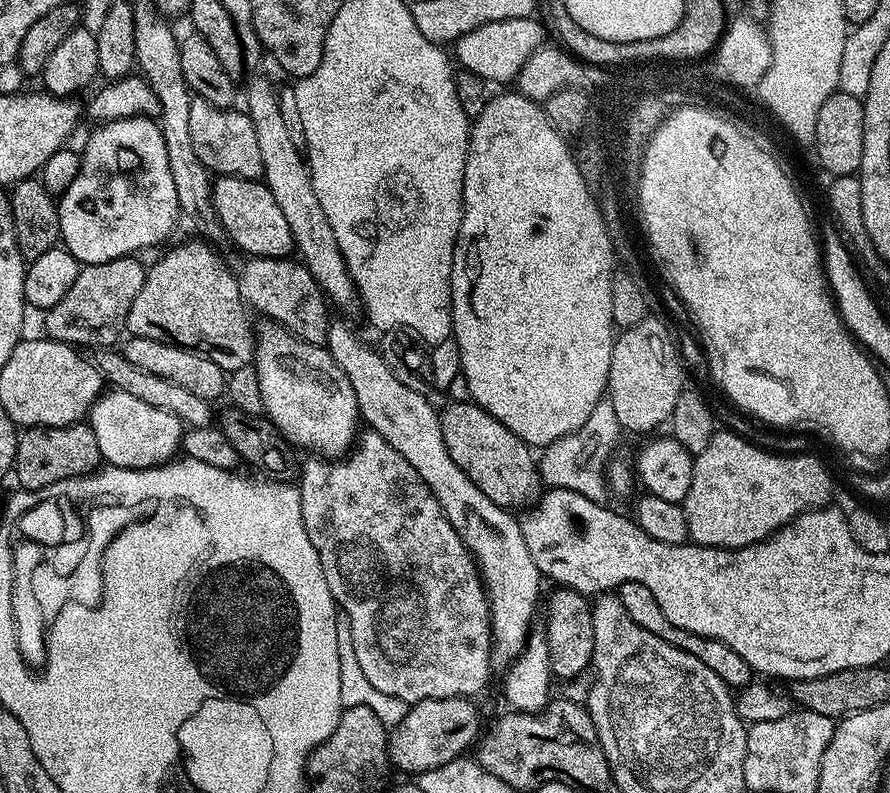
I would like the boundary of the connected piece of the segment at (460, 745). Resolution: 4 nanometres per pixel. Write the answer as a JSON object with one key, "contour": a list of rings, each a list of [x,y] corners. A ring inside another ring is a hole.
{"contour":[[[455,696],[454,698],[430,698],[411,705],[409,713],[402,722],[391,729],[386,740],[386,756],[392,759],[396,768],[404,772],[419,774],[446,766],[446,762],[461,759],[464,752],[477,743],[481,735],[480,716],[471,699]]]}

